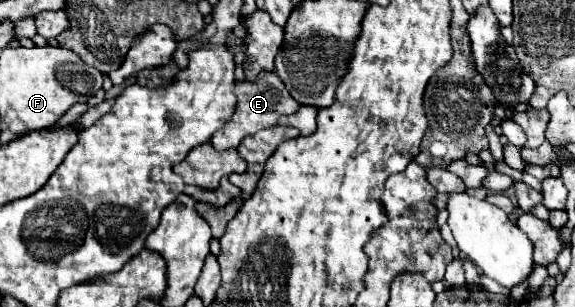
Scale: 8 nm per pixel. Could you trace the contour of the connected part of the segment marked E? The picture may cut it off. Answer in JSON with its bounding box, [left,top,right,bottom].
[211,73,299,149]

